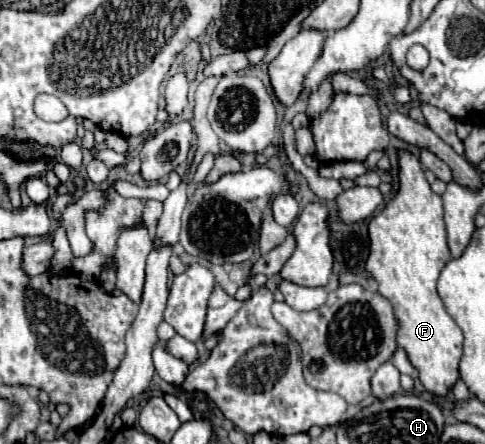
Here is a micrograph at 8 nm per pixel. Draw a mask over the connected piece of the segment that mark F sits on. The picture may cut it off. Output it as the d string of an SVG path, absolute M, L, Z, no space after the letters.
M399 151L399 189L393 199L369 221L367 273L379 283L379 293L391 303L399 325L397 343L407 351L409 361L419 371L423 387L437 395L447 395L459 379L459 357L463 333L445 311L437 293L441 269L451 259L443 221L443 201L431 191L419 159L409 151Z

